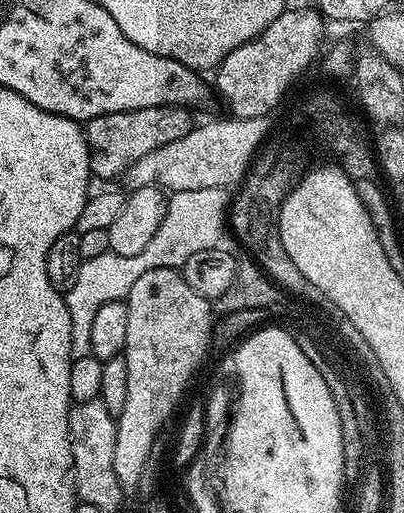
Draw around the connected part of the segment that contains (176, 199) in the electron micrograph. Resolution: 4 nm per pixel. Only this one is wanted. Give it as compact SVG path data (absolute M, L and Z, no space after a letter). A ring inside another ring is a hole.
M201 187L201 191L177 191L167 197L165 219L157 227L157 235L137 255L117 255L107 252L81 263L73 287L65 295L69 307L71 324L71 356L86 357L90 354L89 330L93 328L93 318L97 307L105 303L122 301L129 295L133 283L145 275L145 271L154 269L179 269L189 255L197 251L209 251L220 248L223 237L223 225L229 221L229 193L221 187ZM228 195L228 197L227 197Z

